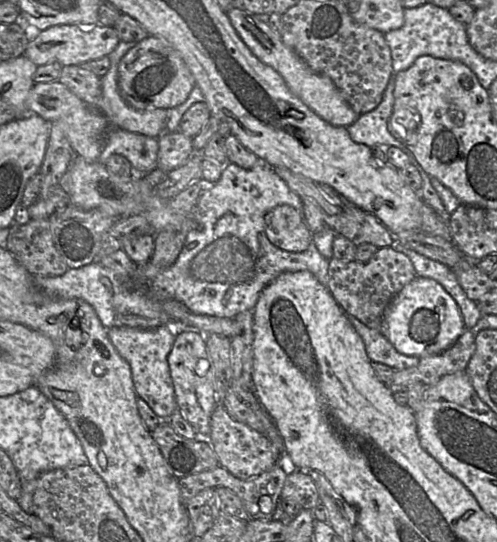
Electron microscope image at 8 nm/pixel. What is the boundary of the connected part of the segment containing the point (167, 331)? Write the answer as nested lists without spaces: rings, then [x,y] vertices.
[[[259,161],[253,168],[244,169],[233,163],[226,163],[223,168],[222,175],[217,183],[206,186],[200,195],[196,207],[194,209],[194,228],[190,229],[184,245],[176,259],[176,261],[167,268],[158,268],[150,261],[144,264],[137,264],[134,272],[128,276],[117,275],[112,270],[102,266],[98,262],[91,262],[78,268],[68,268],[67,271],[60,276],[34,276],[36,284],[49,296],[59,299],[82,299],[89,303],[95,310],[102,325],[107,328],[108,337],[119,353],[119,355],[127,361],[130,366],[133,387],[138,397],[142,398],[152,411],[162,420],[168,420],[171,414],[177,409],[177,403],[174,394],[174,387],[170,376],[170,370],[167,362],[168,354],[172,348],[176,331],[171,327],[171,320],[161,307],[161,300],[175,299],[182,302],[190,311],[196,314],[214,316],[219,318],[234,318],[237,314],[244,311],[253,311],[257,300],[263,289],[274,281],[280,274],[285,272],[297,272],[307,270],[311,272],[318,281],[327,287],[328,284],[328,266],[329,259],[325,258],[317,249],[314,241],[310,243],[308,248],[302,252],[288,252],[274,246],[265,233],[265,216],[266,214],[278,205],[287,204],[302,212],[302,200],[293,192],[288,185],[276,174],[273,169],[266,163]]]

